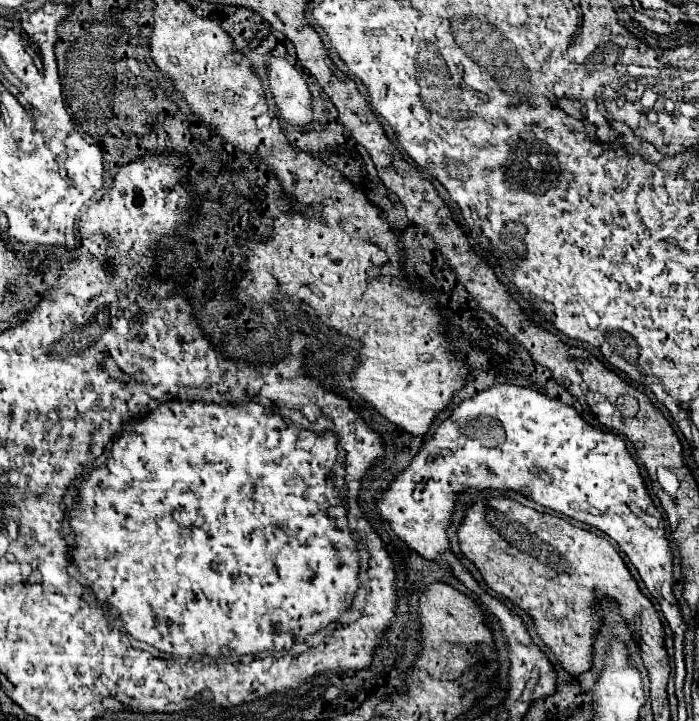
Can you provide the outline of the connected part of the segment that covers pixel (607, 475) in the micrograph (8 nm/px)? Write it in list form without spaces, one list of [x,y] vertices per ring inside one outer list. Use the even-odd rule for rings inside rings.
[[[507,383],[477,391],[451,411],[409,467],[379,493],[375,505],[393,533],[415,553],[429,561],[447,563],[467,589],[481,589],[451,553],[445,531],[455,495],[467,487],[477,491],[513,489],[543,507],[601,529],[617,541],[637,567],[649,593],[659,601],[665,619],[681,619],[671,591],[673,555],[665,539],[663,517],[655,509],[639,467],[619,435],[591,427],[573,407],[557,399]],[[417,483],[419,499],[413,497]],[[633,511],[641,511],[641,517]],[[661,593],[665,593],[665,599]]]

